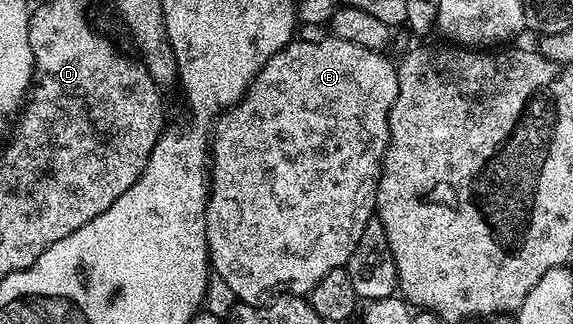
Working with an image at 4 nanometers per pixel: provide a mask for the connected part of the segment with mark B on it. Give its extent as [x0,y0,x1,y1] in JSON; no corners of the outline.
[206,37,398,305]

